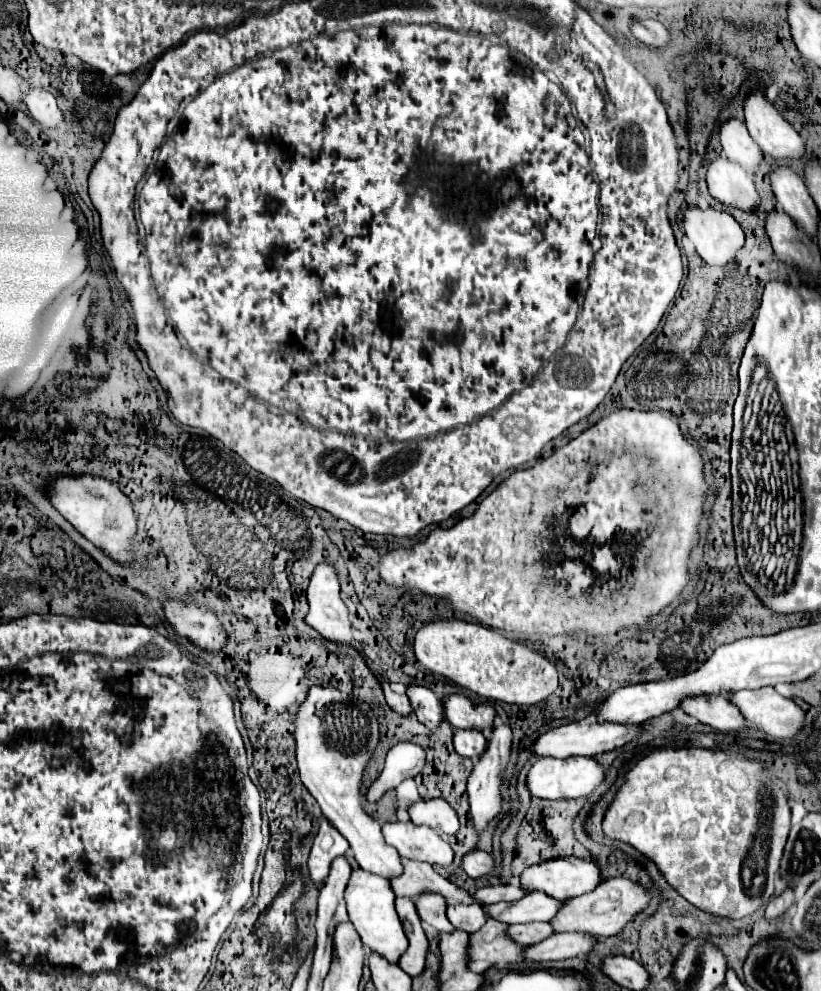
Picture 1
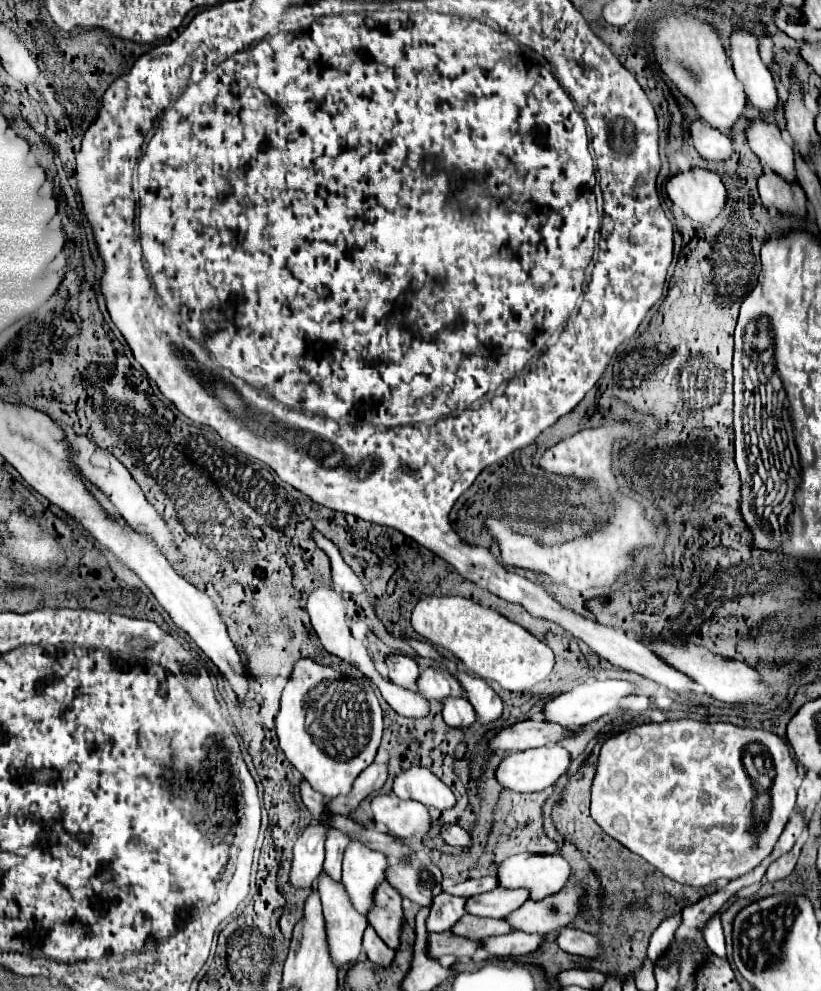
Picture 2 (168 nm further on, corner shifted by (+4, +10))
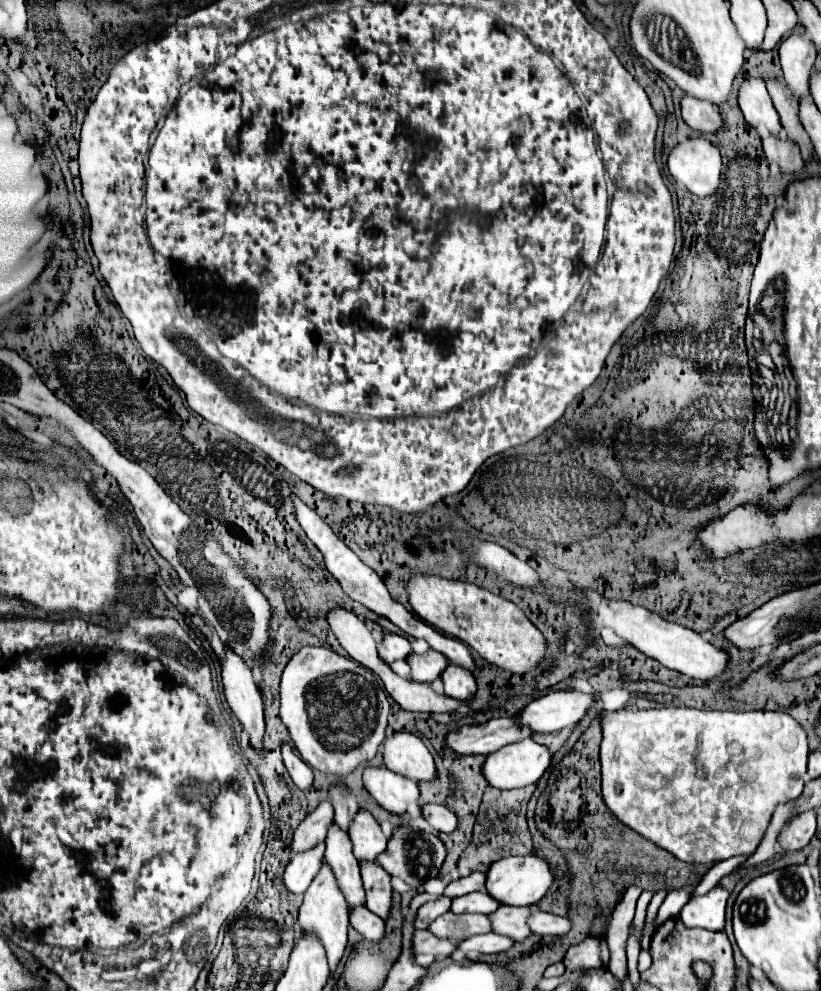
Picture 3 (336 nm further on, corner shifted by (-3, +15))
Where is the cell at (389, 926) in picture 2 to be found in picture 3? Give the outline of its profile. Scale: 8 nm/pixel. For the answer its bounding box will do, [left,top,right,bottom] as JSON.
[359,860,393,920]

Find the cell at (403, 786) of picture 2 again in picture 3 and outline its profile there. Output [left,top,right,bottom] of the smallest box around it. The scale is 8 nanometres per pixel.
[383,732,435,782]

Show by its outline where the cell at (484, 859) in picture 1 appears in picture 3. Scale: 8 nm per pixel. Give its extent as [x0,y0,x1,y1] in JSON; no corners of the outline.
[423,804,457,832]

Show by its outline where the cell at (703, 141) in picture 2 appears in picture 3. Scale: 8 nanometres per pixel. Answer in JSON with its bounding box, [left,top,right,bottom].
[681,94,723,132]

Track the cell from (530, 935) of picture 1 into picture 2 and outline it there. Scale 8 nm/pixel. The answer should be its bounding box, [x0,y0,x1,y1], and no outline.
[452,915,512,941]

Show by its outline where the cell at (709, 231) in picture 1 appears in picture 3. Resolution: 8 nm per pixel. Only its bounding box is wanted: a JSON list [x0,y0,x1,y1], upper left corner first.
[667,138,721,196]

